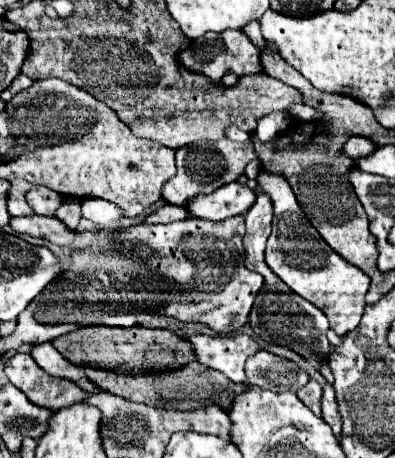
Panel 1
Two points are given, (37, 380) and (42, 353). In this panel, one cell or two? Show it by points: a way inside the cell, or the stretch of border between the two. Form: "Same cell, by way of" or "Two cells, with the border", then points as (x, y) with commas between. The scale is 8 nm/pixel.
Two cells, with the border (30, 353), (34, 362), (43, 371), (46, 371), (50, 376), (65, 378), (75, 382), (89, 396)

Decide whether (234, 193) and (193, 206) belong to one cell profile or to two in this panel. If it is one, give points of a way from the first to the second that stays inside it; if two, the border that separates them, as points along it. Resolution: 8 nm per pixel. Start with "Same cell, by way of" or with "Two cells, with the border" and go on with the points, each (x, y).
Same cell, by way of (220, 202), (206, 207)

